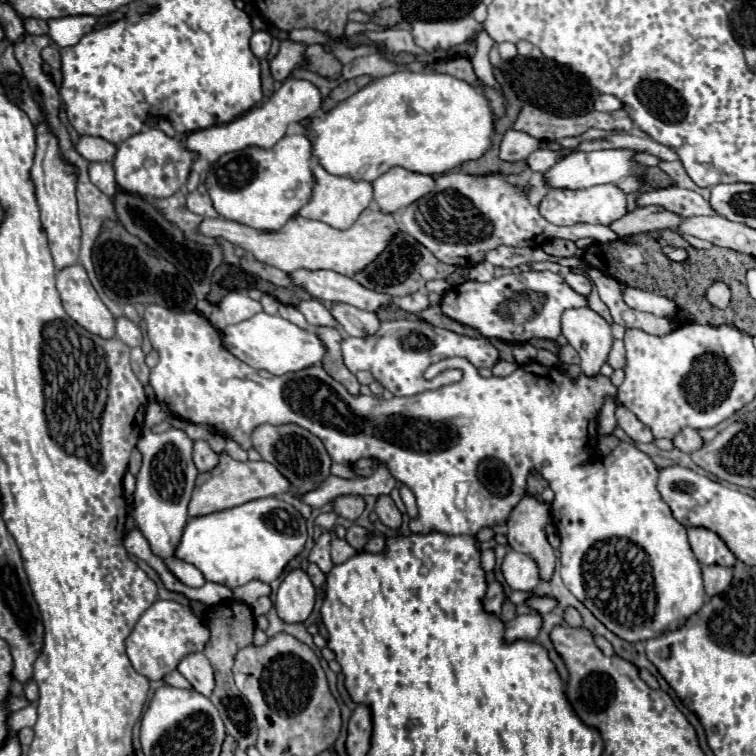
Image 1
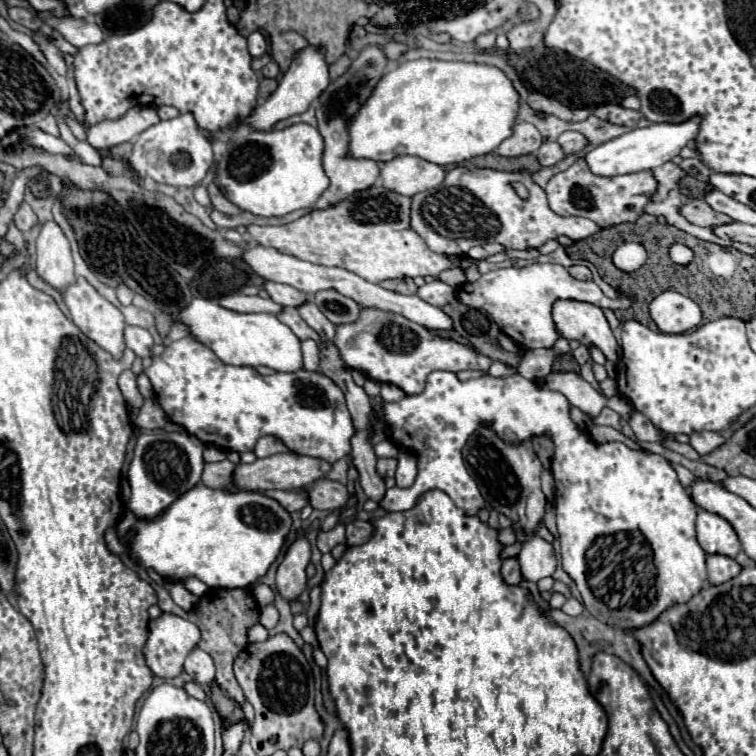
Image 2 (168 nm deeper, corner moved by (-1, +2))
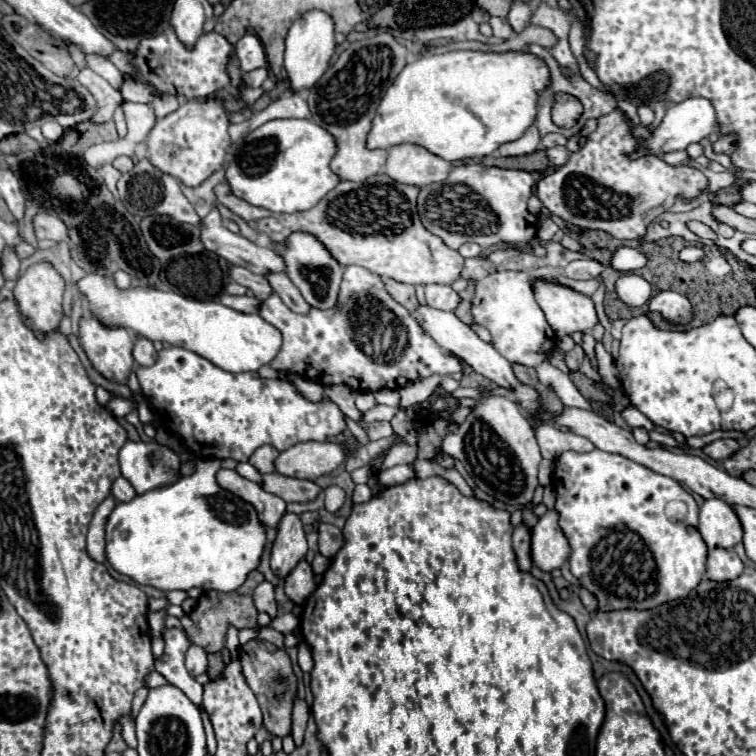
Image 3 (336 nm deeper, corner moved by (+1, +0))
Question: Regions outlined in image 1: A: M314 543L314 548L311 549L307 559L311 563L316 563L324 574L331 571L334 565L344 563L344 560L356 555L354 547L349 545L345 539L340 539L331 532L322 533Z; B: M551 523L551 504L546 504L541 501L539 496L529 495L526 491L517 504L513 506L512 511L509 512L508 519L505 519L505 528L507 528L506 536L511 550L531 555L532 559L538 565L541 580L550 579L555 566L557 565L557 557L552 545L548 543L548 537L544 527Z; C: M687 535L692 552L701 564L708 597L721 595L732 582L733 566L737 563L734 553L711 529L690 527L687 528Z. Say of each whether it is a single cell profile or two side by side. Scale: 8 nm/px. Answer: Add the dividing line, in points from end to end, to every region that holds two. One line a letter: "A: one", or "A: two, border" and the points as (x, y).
A: two, border (333, 534), (330, 537), (330, 557), (334, 564)
B: one
C: two, border (701, 566), (703, 564), (721, 564), (732, 567)

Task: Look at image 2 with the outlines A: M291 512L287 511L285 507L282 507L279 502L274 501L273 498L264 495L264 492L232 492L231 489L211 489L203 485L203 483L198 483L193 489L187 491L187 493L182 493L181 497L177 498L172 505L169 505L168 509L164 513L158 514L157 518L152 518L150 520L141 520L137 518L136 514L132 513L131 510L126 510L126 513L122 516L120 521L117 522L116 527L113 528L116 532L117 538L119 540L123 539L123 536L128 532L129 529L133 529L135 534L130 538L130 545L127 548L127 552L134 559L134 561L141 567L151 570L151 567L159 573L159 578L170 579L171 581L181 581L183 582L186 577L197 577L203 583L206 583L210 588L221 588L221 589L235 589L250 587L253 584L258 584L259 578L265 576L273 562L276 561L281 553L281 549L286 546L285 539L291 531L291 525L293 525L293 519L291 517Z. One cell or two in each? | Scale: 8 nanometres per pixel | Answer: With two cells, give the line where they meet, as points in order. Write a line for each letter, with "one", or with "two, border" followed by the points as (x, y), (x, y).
A: one

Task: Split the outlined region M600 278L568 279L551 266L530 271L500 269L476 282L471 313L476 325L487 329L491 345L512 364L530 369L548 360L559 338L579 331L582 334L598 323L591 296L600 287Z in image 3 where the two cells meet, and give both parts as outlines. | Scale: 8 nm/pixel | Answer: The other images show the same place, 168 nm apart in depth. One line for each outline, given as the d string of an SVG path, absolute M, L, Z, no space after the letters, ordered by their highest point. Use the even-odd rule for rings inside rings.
M551 266L540 267L530 271L514 271L500 269L476 282L476 290L472 298L471 313L476 325L487 329L491 336L491 345L512 364L519 364L530 369L539 367L548 360L556 348L558 340L553 329L547 323L531 287L534 279L546 279L569 286L588 297L595 294L600 287L600 278L587 280L568 279L559 269Z
M534 279L531 283L535 301L541 311L545 314L547 323L553 329L556 338L563 338L564 335L572 335L579 331L582 334L590 330L598 323L597 312L591 297L575 291L569 286L563 286L557 282L548 282L546 279Z

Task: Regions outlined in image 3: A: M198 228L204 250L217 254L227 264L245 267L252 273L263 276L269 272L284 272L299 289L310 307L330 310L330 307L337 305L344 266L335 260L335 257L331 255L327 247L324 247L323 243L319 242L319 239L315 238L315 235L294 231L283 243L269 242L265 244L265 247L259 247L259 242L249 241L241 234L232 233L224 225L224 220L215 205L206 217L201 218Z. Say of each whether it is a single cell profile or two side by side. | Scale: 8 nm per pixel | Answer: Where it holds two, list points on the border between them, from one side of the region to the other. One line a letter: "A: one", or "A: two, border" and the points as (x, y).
A: two, border (268, 244), (284, 263), (284, 272)

